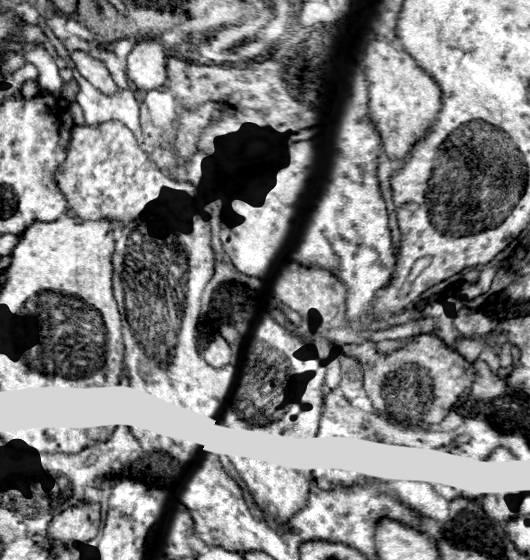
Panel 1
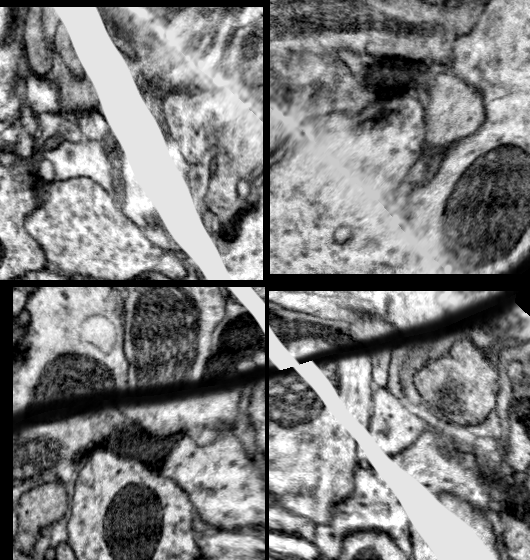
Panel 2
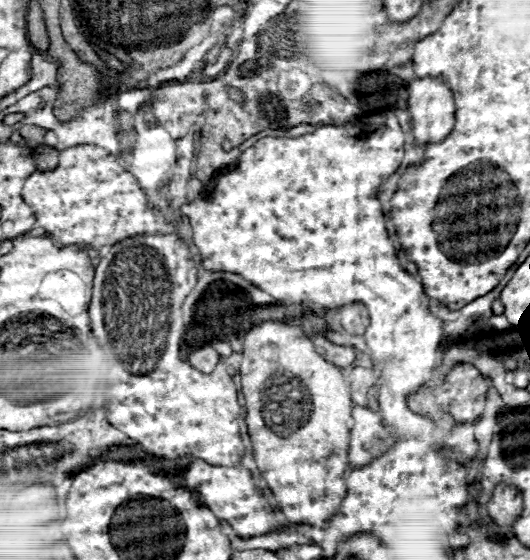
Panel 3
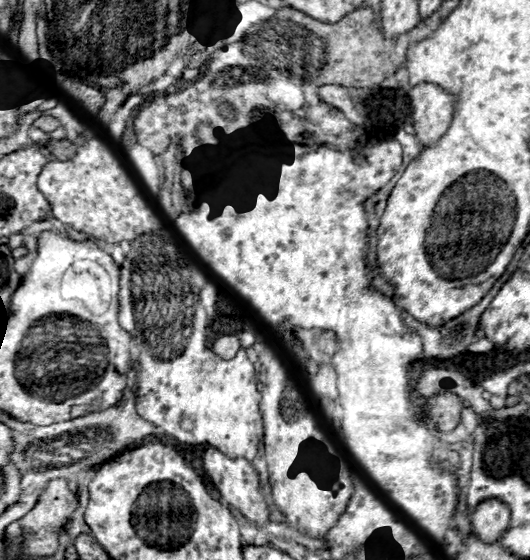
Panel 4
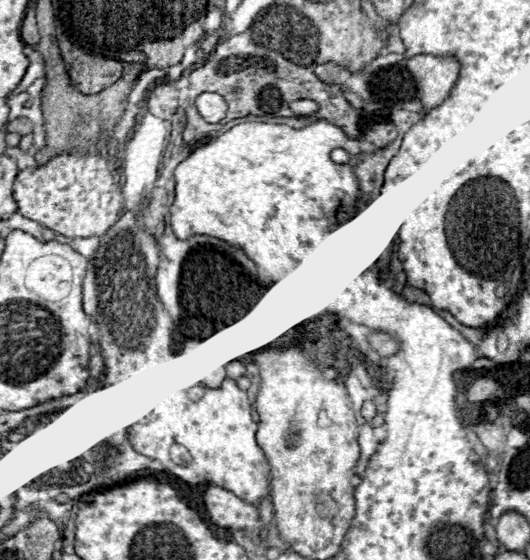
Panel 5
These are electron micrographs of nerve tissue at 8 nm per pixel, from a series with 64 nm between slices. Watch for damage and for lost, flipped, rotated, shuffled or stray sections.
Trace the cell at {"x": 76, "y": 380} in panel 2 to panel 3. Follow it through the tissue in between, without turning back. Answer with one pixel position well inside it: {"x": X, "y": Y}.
{"x": 32, "y": 349}

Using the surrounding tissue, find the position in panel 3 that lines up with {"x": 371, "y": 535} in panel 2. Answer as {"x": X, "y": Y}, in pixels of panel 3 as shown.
{"x": 359, "y": 531}

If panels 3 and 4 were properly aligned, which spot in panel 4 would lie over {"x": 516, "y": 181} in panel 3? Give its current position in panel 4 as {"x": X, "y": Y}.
{"x": 514, "y": 186}

